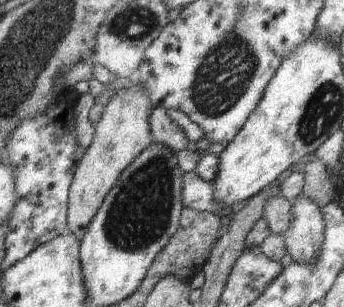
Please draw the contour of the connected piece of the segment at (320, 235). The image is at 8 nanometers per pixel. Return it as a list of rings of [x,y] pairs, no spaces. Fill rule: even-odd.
[[[308,197],[291,200],[292,220],[282,235],[286,250],[295,262],[315,262],[324,242],[324,219],[321,208]]]

